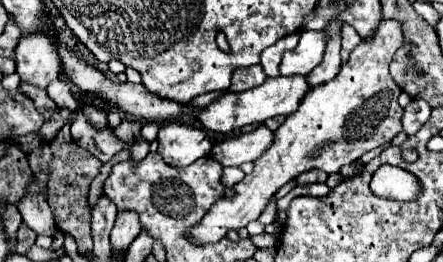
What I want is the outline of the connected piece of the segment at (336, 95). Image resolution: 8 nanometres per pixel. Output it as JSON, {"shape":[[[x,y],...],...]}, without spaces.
{"shape":[[[380,22],[378,34],[374,34],[372,42],[360,42],[334,80],[314,86],[310,94],[306,94],[306,102],[302,102],[302,106],[276,130],[274,146],[258,158],[254,172],[246,174],[244,180],[234,186],[234,200],[218,200],[218,204],[208,210],[206,218],[202,218],[202,222],[190,232],[190,238],[202,244],[218,242],[226,236],[226,230],[238,230],[256,220],[276,190],[298,174],[314,168],[328,174],[340,172],[342,166],[354,164],[362,158],[362,154],[376,150],[378,146],[388,146],[392,138],[402,132],[404,108],[398,104],[402,88],[392,82],[388,70],[392,56],[400,46],[400,22]]]}

